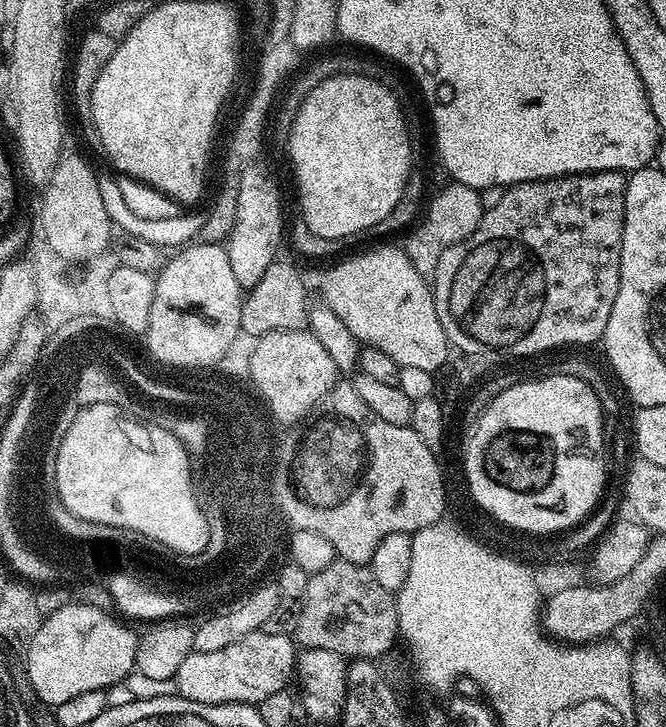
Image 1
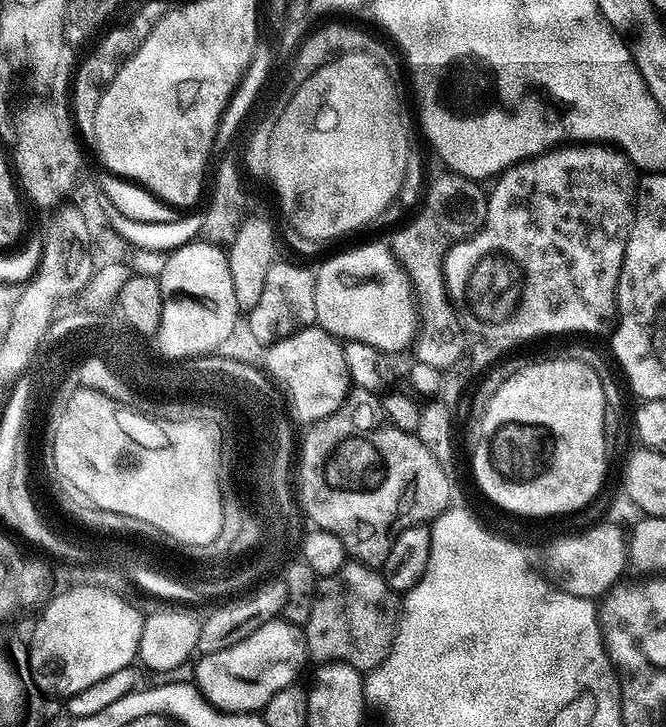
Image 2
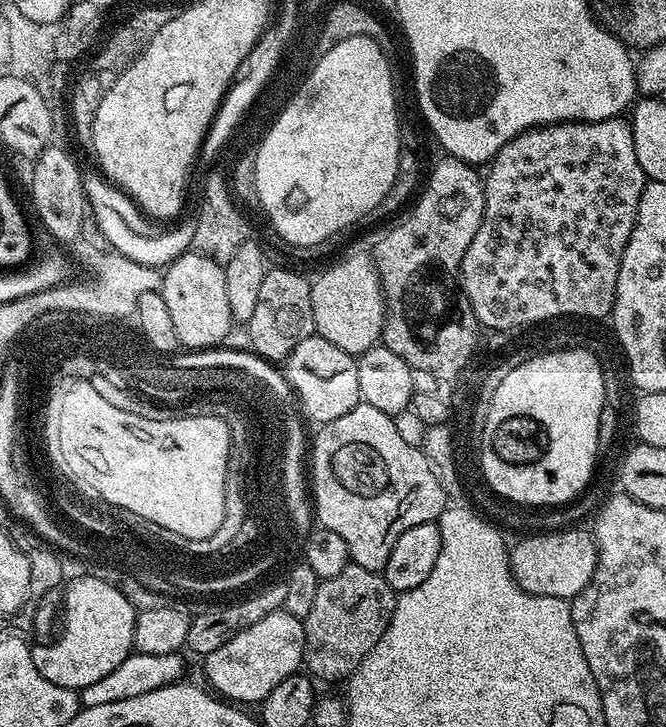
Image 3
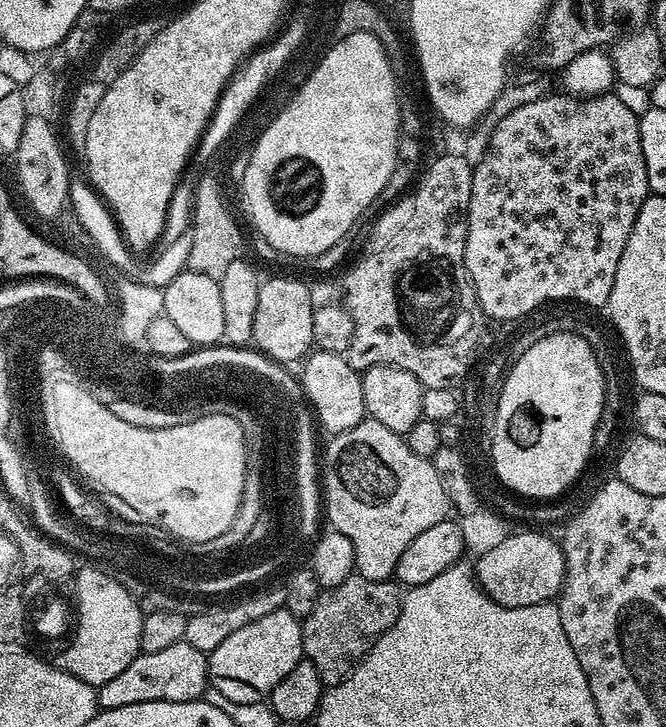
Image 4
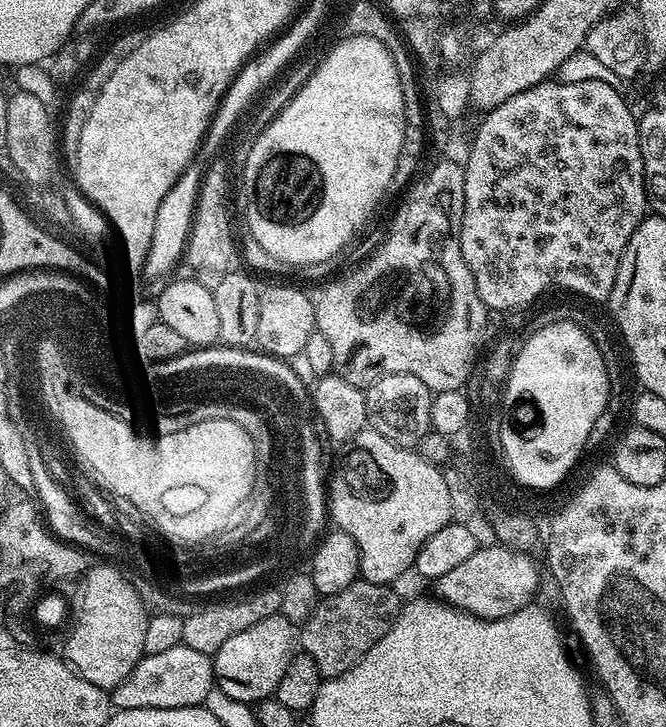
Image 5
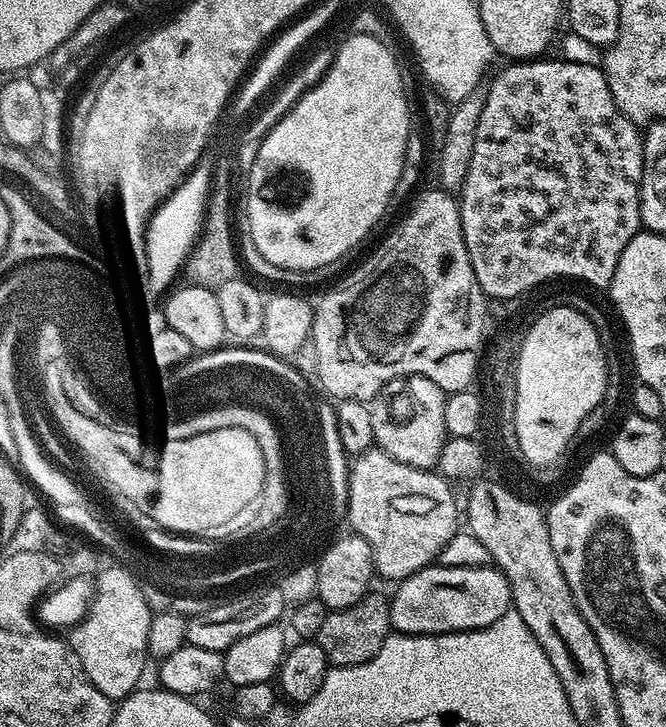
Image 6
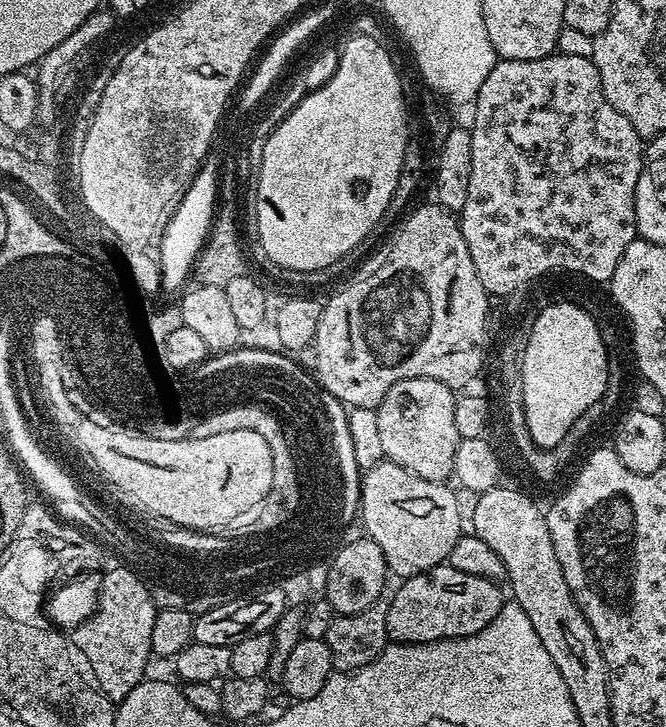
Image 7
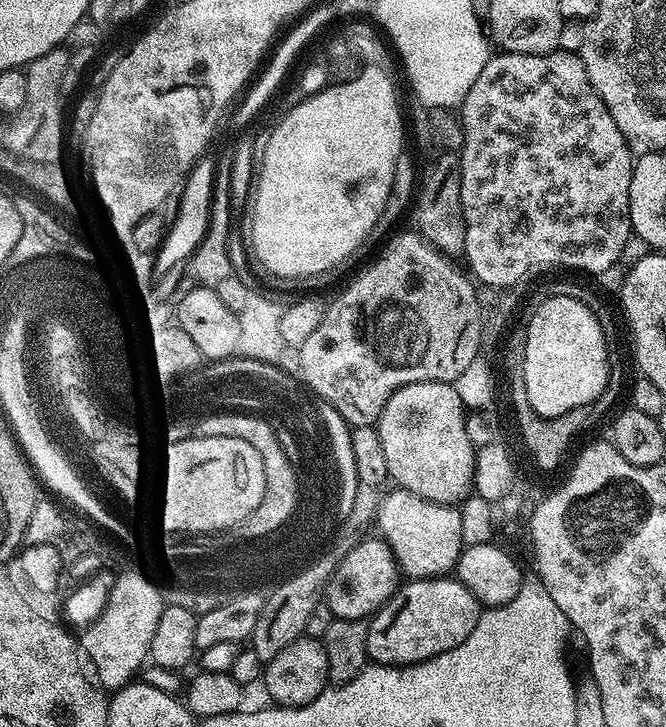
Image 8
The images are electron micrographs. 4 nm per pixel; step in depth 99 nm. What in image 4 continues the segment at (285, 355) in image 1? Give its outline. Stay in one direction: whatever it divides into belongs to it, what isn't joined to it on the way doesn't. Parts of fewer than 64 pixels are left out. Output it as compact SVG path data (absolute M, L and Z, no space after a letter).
M313 351L302 367L304 373L299 373L298 379L320 428L322 426L328 434L335 434L350 430L366 419L361 373L355 372L341 353Z

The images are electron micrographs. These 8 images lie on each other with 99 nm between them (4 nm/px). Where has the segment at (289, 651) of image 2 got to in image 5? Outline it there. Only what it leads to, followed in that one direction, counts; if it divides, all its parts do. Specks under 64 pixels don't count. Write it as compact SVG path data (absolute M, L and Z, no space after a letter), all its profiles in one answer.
M279 614L262 618L254 626L234 634L217 650L212 662L215 687L225 691L237 705L255 705L275 693L282 674L286 674L286 666L290 666L297 652L297 625Z

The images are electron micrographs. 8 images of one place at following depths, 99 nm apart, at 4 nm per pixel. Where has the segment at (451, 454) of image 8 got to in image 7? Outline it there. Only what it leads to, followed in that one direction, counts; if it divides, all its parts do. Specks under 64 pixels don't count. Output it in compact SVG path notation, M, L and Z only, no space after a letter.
M406 378L390 386L390 390L386 390L382 402L376 407L378 435L382 441L384 460L389 464L397 464L399 468L409 472L418 480L425 480L431 484L447 481L447 476L449 479L453 475L454 454L457 444L461 441L454 422L456 401L453 389L447 388L445 384L434 378Z

